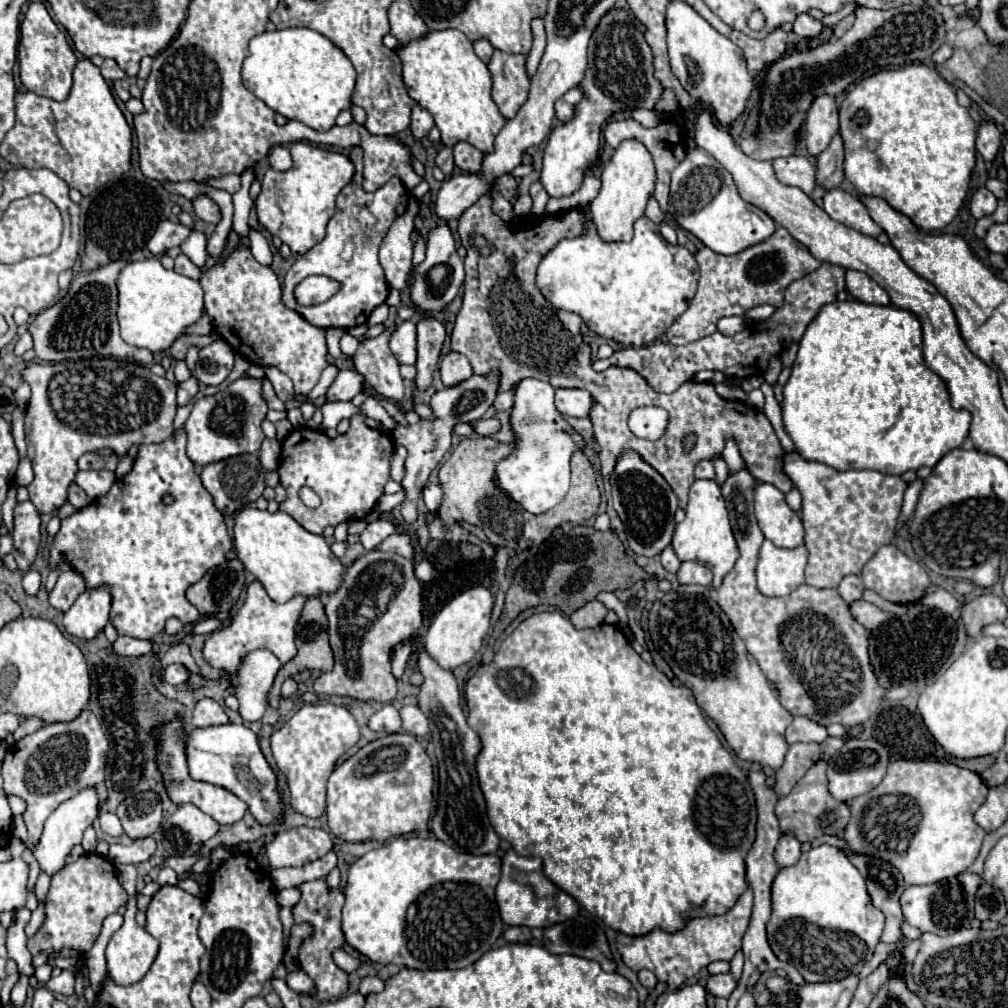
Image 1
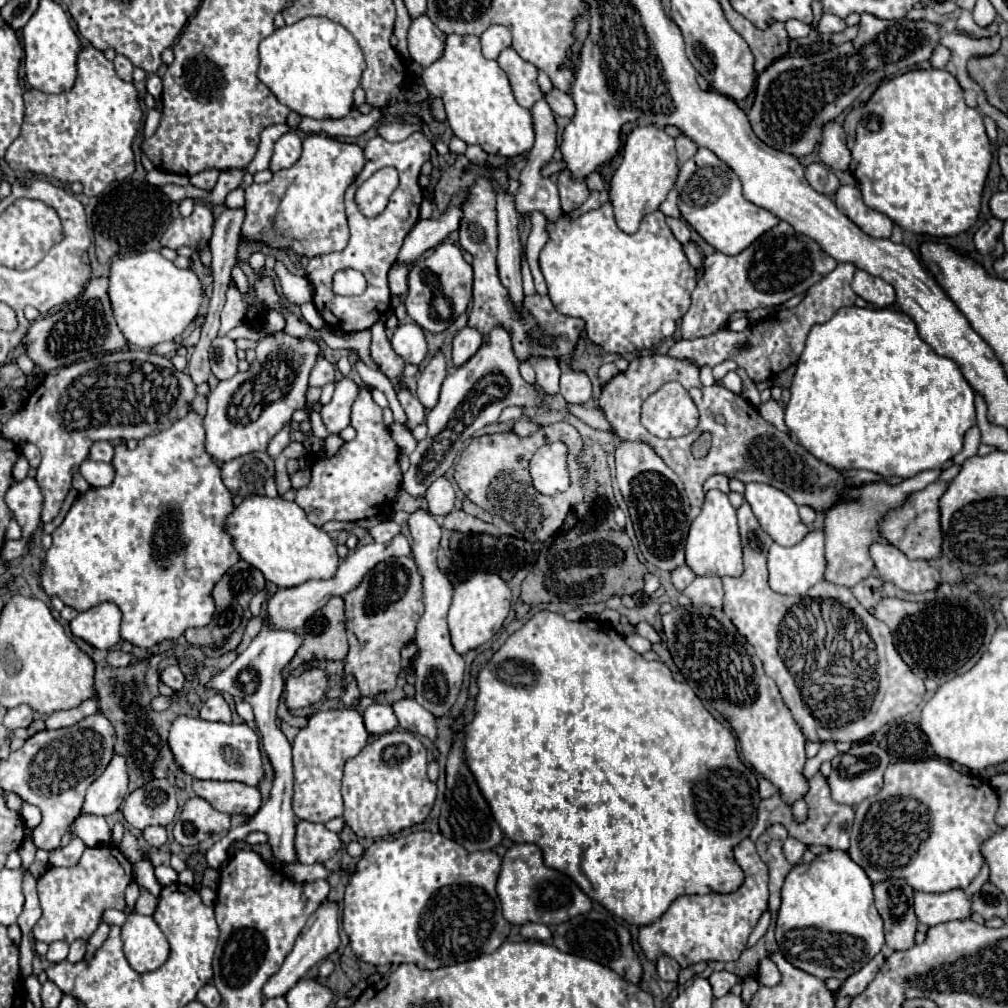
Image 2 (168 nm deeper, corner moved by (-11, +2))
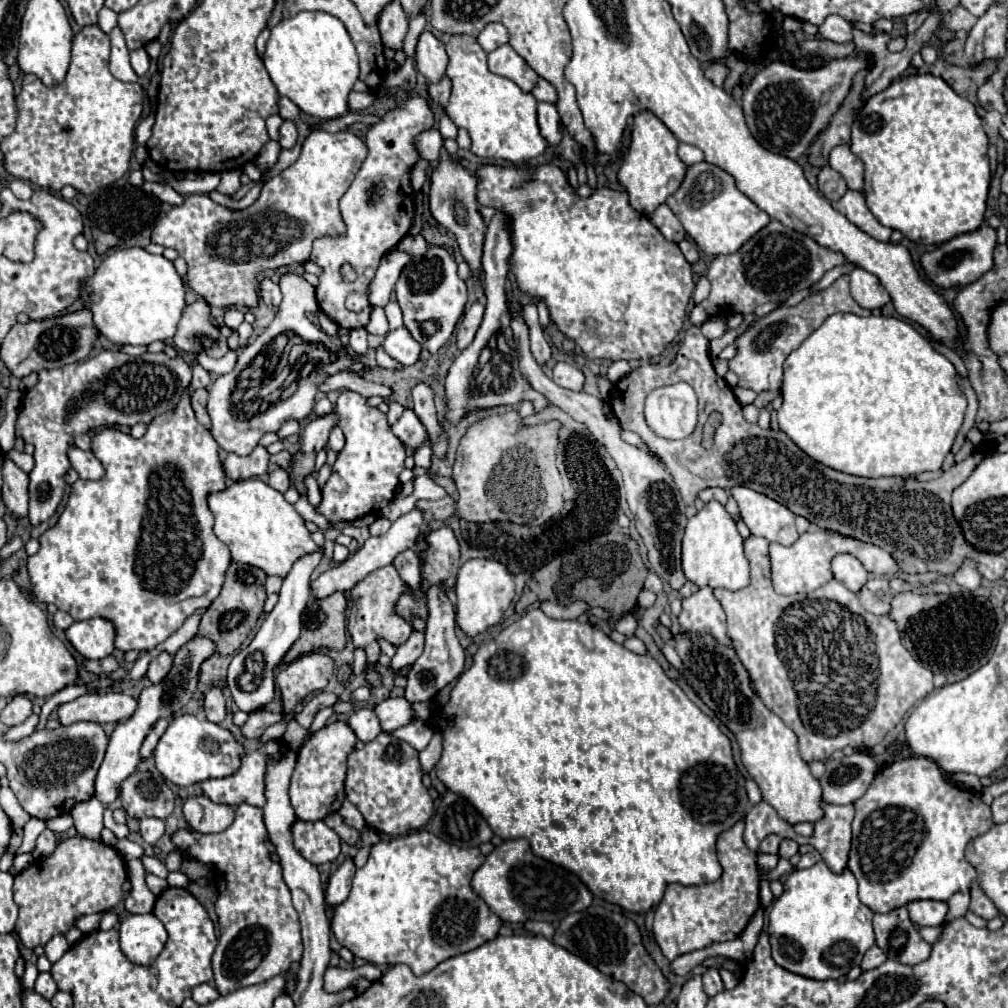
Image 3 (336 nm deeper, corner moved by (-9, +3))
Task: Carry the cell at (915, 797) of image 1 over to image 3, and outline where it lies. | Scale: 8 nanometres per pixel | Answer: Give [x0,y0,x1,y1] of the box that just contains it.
[849,756,993,912]

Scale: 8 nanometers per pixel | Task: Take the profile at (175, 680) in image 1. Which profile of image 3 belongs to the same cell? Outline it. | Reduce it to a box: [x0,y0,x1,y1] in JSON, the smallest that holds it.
[147,652,171,684]

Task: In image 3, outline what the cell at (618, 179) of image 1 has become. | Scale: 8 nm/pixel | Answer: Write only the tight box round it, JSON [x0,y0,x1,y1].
[617,112,687,214]

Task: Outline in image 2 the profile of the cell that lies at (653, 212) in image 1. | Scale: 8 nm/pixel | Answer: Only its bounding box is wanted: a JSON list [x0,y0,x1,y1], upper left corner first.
[667,219,691,243]

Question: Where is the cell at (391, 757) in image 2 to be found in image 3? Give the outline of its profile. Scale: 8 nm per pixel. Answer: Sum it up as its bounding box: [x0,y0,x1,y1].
[345,732,433,836]

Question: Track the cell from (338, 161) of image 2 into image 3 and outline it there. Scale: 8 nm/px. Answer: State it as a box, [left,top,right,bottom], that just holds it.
[151,132,367,308]

